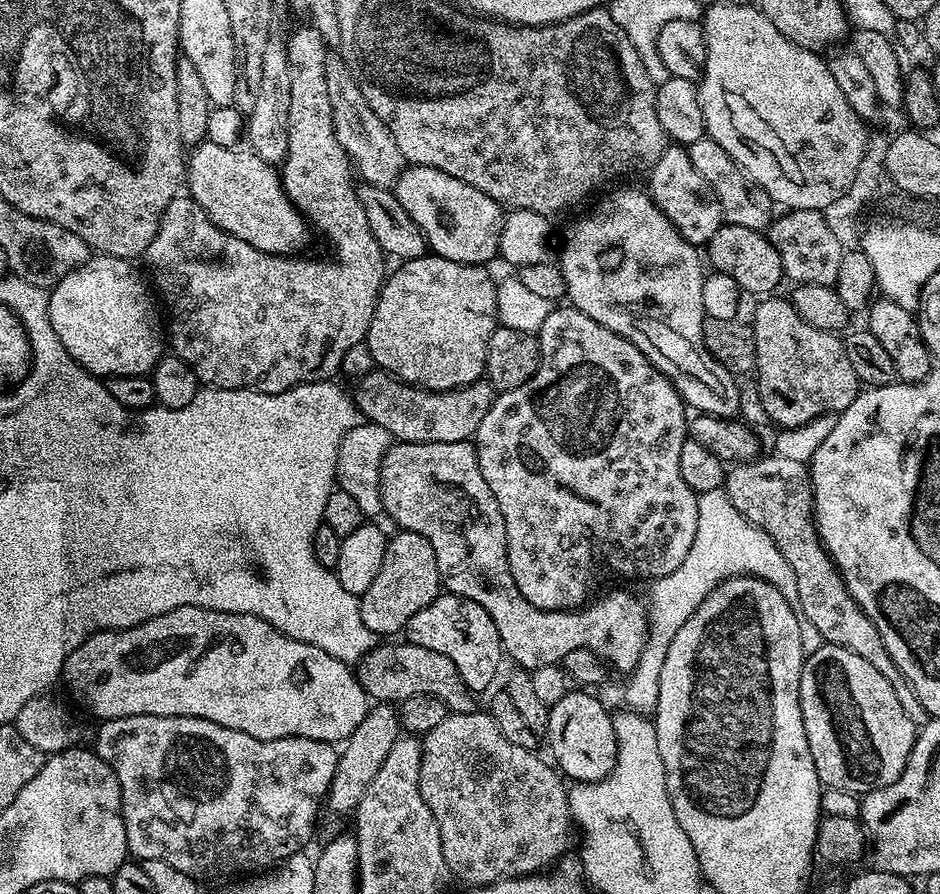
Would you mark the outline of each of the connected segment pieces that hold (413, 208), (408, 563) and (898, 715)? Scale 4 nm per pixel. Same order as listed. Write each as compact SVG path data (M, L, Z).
M414 164L401 172L394 185L394 194L402 204L402 210L418 222L435 255L450 258L450 262L482 265L497 259L506 212L494 198L482 194L482 190L458 178L450 178L450 174L442 174L442 170Z
M393 531L388 536L386 558L382 558L382 567L370 590L360 597L362 622L380 638L392 638L395 632L403 633L408 627L410 618L418 614L425 606L430 606L434 598L441 595L442 581L438 570L438 558L434 558L434 546L422 538L422 534Z
M824 643L818 650L814 650L814 654L806 657L800 675L800 709L802 710L802 722L806 726L806 742L810 742L810 758L814 758L814 770L818 770L818 778L824 788L837 788L842 791L863 794L873 792L875 788L890 786L890 782L894 782L902 774L902 770L910 758L910 750L916 741L918 726L914 722L910 722L910 718L906 718L906 710L902 710L902 702L898 702L898 694L894 694L894 686L890 686L890 682L886 682L886 678L882 678L882 674L878 674L878 670L874 670L874 666L870 666L870 662L866 662L866 658L854 654L854 650L846 650L842 646Z

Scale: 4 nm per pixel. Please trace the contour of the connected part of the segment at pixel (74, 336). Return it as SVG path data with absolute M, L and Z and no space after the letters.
M96 254L82 266L70 270L70 274L66 274L66 278L58 281L49 291L51 332L58 334L60 347L68 351L70 358L74 358L93 376L148 376L165 355L166 340L162 335L162 316L161 313L160 316L156 313L157 301L145 277L136 273L136 266L131 260Z

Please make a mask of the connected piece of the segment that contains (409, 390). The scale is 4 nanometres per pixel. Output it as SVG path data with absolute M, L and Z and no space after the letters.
M373 370L359 377L355 384L356 389L351 389L350 395L361 417L367 423L382 426L393 441L401 444L471 441L494 399L494 389L484 378L461 388L431 392L402 382L391 372Z

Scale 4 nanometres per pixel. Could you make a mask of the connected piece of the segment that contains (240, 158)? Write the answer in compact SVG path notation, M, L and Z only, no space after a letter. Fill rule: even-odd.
M205 142L195 145L195 147L191 149L190 155L187 157L186 188L190 193L190 196L196 200L198 206L205 211L205 214L209 216L212 222L220 227L222 231L229 232L229 234L234 238L241 239L243 242L248 242L250 246L257 247L258 250L270 252L275 256L290 256L293 254L300 254L305 251L303 248L308 244L308 232L310 233L310 224L303 211L301 211L301 209L294 203L293 197L289 196L288 193L284 191L284 181L281 173L278 174L276 172L279 171L277 171L273 165L266 163L262 158L258 158L255 152L251 150L245 150L240 146L234 148L223 148L222 146L214 146L213 144Z

